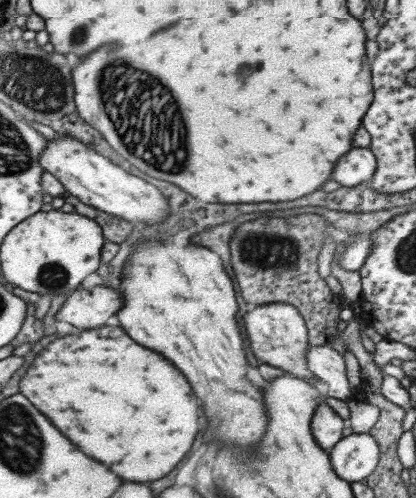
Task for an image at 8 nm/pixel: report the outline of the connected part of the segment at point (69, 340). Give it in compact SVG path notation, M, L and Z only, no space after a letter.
M118 326L84 329L50 342L38 352L19 388L20 393L46 414L74 446L130 482L150 482L166 476L190 452L200 430L198 400L180 370L160 354L136 344Z

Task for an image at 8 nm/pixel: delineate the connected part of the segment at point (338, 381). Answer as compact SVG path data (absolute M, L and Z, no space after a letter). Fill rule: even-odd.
M330 345L308 346L306 360L309 370L328 384L328 396L344 401L350 399L350 382L344 355Z

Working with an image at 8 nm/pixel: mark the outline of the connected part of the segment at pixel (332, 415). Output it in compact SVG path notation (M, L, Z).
M321 402L314 409L310 427L316 443L324 450L333 448L343 438L343 419L326 402Z

